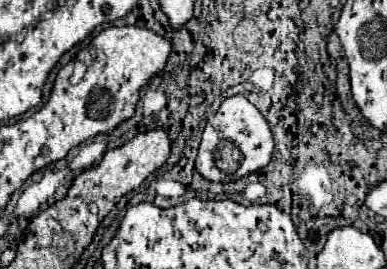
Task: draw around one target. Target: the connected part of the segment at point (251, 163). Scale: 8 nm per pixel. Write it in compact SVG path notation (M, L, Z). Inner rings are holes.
M233 95L221 103L221 107L213 117L209 117L203 129L195 169L207 181L225 183L225 177L237 181L267 167L267 163L271 161L271 153L273 153L273 135L265 117L253 103L247 101L245 95Z

